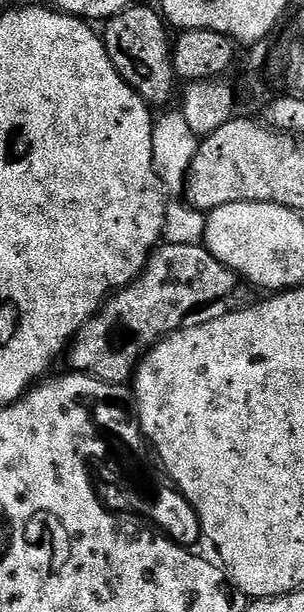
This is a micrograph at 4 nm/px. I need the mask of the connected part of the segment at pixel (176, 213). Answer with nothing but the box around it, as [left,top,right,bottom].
[153,111,207,245]

